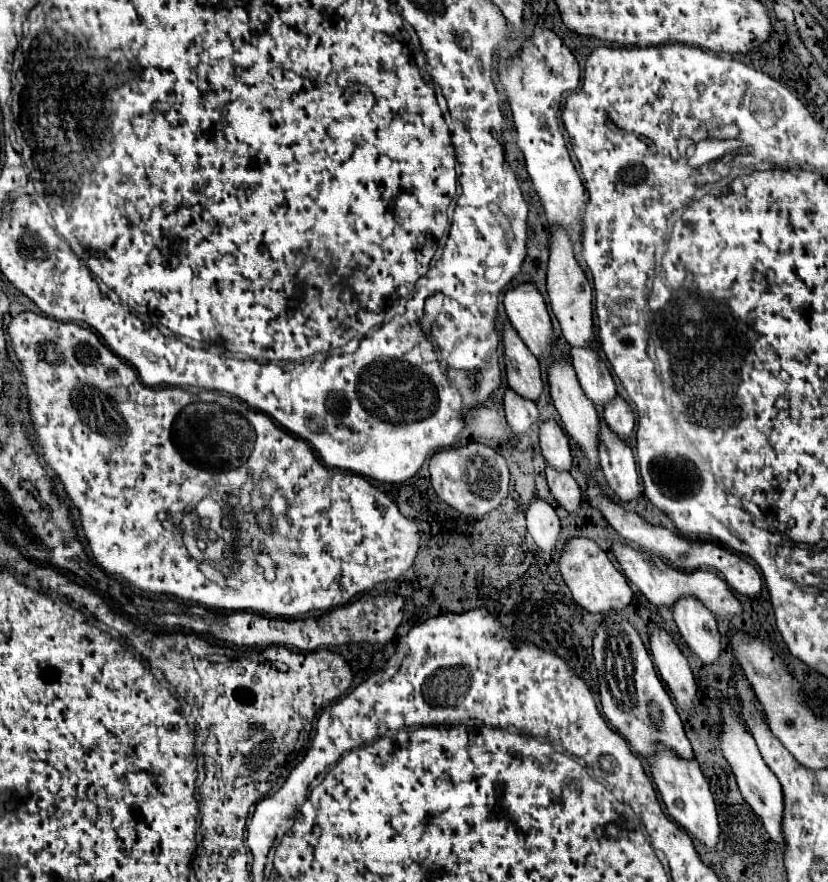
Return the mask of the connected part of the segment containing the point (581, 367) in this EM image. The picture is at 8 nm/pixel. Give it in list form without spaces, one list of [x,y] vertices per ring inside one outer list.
[[[572,348],[572,366],[576,370],[578,382],[586,398],[594,406],[606,408],[606,404],[610,404],[616,398],[616,386],[612,374],[592,348],[588,350]]]

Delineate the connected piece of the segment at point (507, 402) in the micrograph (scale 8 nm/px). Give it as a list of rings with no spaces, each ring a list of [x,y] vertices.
[[[508,390],[504,396],[504,410],[506,410],[508,426],[518,436],[528,432],[530,426],[534,422],[538,422],[538,416],[540,416],[534,402],[524,400],[522,396],[516,396],[516,392],[512,392],[512,390]]]

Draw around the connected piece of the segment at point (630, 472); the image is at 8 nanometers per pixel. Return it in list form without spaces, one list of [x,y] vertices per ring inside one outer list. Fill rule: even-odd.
[[[604,424],[604,444],[600,448],[600,466],[606,476],[610,490],[626,504],[638,502],[640,486],[638,486],[638,472],[636,460],[626,442],[612,432]]]

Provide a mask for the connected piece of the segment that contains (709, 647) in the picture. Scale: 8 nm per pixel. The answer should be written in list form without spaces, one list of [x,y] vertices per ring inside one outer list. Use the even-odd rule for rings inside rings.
[[[692,598],[680,600],[672,612],[674,622],[690,650],[702,660],[702,664],[714,664],[722,652],[722,638],[712,612]]]

